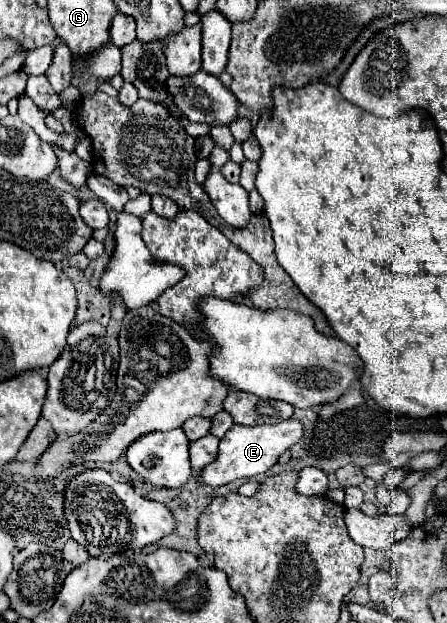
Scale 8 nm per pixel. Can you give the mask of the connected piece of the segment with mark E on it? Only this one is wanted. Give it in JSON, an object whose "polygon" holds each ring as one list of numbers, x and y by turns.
{"polygon":[[293,419,281,421,277,425,265,425,265,427,233,425,219,441,217,459,209,463,209,467,205,467,197,479,207,487,221,487,235,479,247,479,247,477,255,477,257,473,265,473,277,463,279,455,287,451,291,445,295,445,301,437,303,437,303,427]]}

